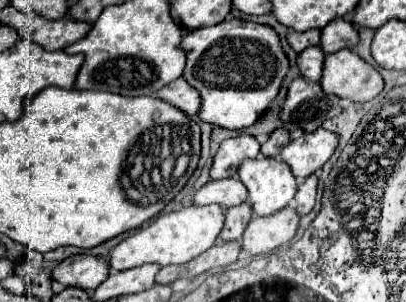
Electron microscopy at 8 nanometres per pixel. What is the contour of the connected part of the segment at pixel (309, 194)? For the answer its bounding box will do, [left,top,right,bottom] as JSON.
[295,175,317,217]

